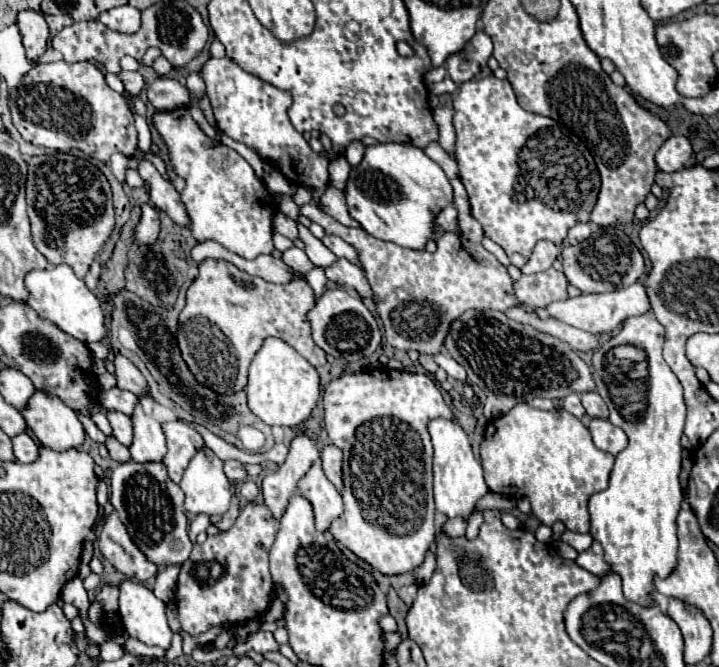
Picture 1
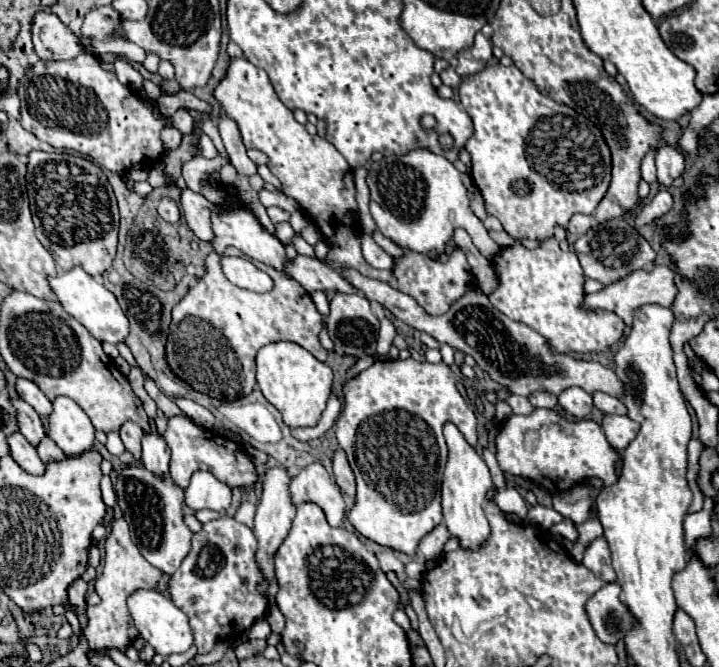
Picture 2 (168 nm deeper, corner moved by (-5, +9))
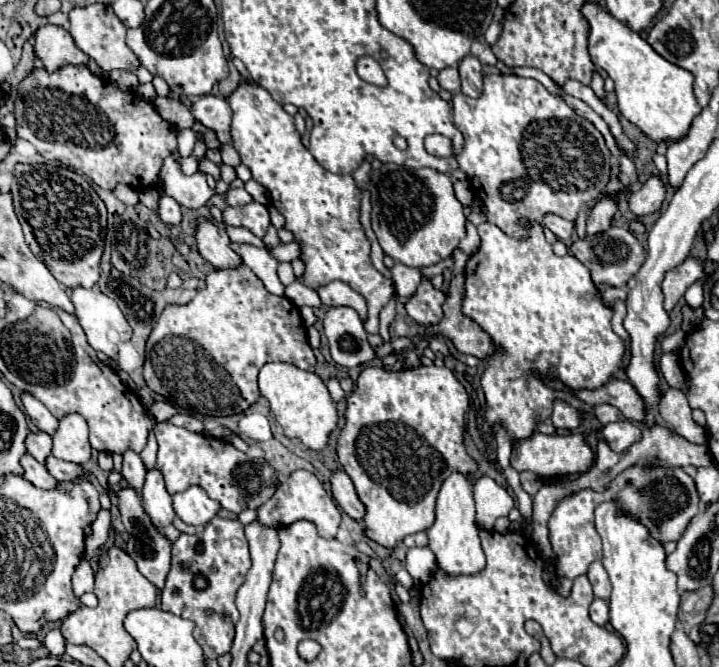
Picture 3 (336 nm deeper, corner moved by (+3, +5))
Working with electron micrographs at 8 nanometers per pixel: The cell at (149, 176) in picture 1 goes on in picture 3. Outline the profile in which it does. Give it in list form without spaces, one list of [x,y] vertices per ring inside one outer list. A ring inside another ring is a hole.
[[[210,217],[196,219],[196,243],[200,255],[214,267],[238,267],[242,259],[230,249],[226,231]]]

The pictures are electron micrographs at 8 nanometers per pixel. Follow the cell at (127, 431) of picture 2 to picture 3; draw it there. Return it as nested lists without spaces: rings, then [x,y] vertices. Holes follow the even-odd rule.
[[[124,451],[122,457],[124,457],[124,463],[122,463],[124,479],[128,481],[130,487],[142,491],[142,481],[144,481],[144,475],[146,475],[146,467],[144,467],[140,455],[134,453],[134,451]]]

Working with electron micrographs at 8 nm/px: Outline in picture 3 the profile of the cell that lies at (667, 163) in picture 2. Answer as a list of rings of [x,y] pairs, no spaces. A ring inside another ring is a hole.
[[[650,175],[642,189],[636,191],[632,197],[630,197],[630,209],[632,213],[640,219],[648,213],[654,213],[660,209],[660,205],[664,203],[664,197],[666,197],[666,183],[660,175]]]

